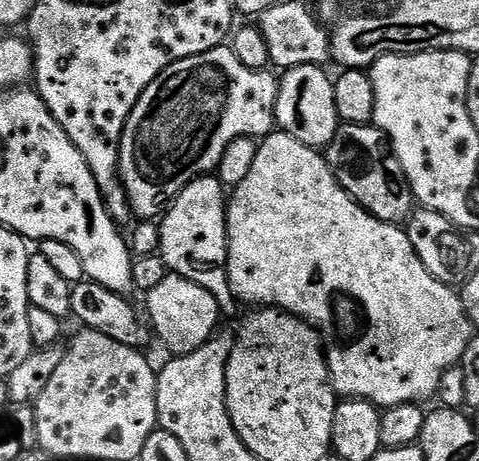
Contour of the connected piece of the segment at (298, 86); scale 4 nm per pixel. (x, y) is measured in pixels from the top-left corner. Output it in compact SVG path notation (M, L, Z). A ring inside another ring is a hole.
M302 65L289 68L279 80L280 89L276 102L277 128L308 147L327 148L340 126L337 105L334 102L334 81L323 66Z

